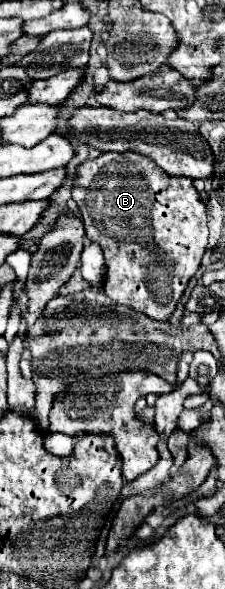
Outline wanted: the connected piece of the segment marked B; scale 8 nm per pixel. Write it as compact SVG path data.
M133 151L103 153L77 167L73 175L73 199L81 209L87 237L103 249L107 267L105 293L115 303L145 313L149 319L167 321L207 249L205 203L199 199L193 181L187 177L171 177L149 157Z

